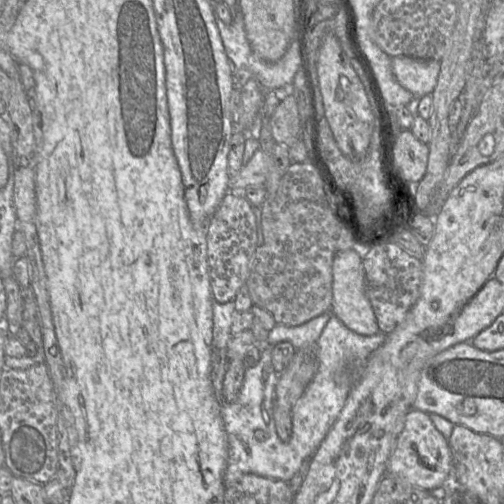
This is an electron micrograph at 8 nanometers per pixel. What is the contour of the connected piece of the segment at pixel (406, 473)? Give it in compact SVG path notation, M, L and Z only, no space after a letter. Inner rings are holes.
M412 408L406 415L403 430L399 434L388 460L387 472L429 491L449 489L457 491L448 440L435 427L429 414L419 409Z

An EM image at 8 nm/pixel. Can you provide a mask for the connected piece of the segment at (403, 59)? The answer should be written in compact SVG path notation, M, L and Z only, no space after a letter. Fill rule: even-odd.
M407 56L392 57L392 71L399 84L420 98L432 94L440 73L440 60L423 60Z

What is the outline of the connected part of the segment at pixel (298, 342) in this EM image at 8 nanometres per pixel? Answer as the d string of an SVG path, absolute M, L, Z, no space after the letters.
M323 313L298 326L277 324L269 331L267 342L272 346L280 342L289 342L296 350L315 344L331 316L331 313Z

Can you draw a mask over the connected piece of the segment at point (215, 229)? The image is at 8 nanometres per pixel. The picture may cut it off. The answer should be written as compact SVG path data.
M228 192L217 211L206 226L207 262L213 299L217 303L234 301L238 290L246 285L250 272L250 262L259 246L257 240L257 222L254 207L236 192Z

